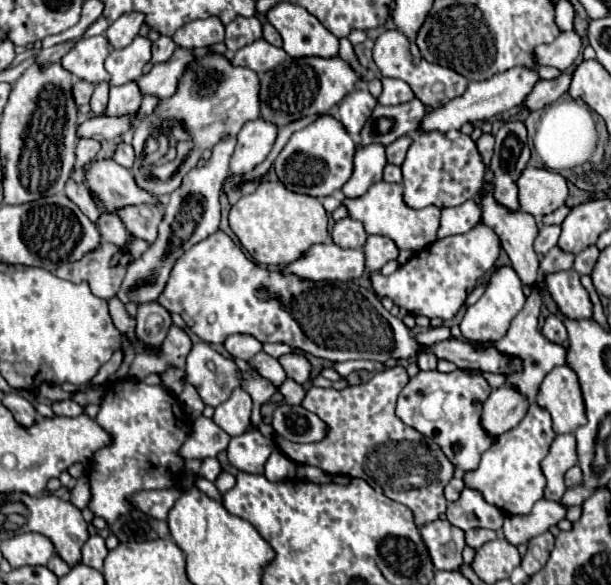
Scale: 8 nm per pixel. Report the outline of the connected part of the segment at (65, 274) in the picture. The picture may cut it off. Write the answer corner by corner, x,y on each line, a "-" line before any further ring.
103,243
97,251
91,251
79,263
59,267
55,275
71,283
87,281
91,285
93,295
101,299
111,299
119,291
121,281
125,277
125,267
129,263
129,257
123,257
117,267
111,267
111,257
117,249
119,247
115,247
113,243

